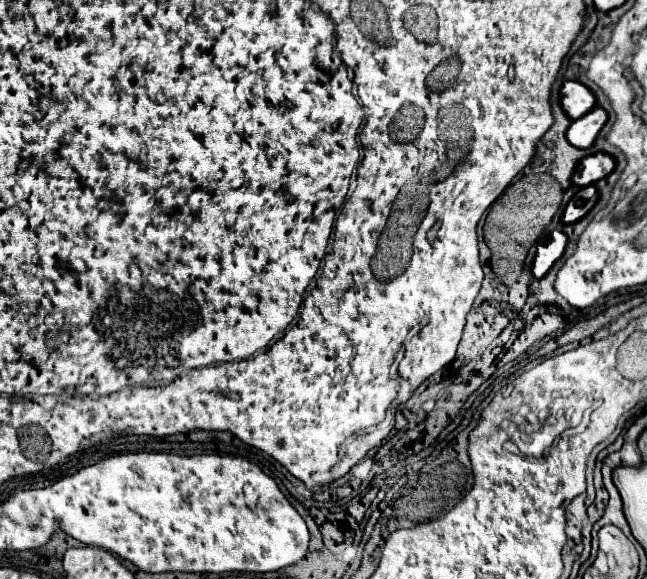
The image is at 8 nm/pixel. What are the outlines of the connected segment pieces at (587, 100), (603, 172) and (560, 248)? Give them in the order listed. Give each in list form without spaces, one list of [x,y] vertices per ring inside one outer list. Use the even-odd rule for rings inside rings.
[[[567,80],[561,88],[561,104],[563,110],[571,114],[571,120],[575,120],[587,114],[591,108],[595,108],[597,98],[585,84],[577,80]]]
[[[595,152],[577,164],[571,182],[575,186],[587,186],[587,184],[593,184],[593,182],[609,176],[613,172],[613,168],[615,168],[615,158],[611,154]]]
[[[553,230],[547,234],[547,238],[543,240],[543,244],[537,246],[537,256],[533,262],[533,276],[535,278],[543,278],[549,268],[555,264],[555,260],[559,260],[567,248],[567,234],[561,230]]]

